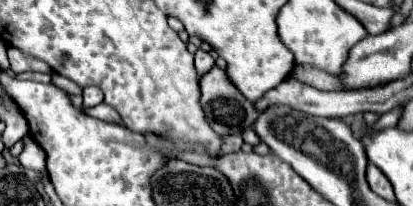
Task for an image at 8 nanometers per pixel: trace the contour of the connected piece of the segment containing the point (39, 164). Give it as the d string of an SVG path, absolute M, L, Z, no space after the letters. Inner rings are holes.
M26 137L22 141L24 141L24 151L18 157L22 167L34 169L34 171L46 171L46 155L44 155L42 147L38 147L38 143L34 143L30 137Z

